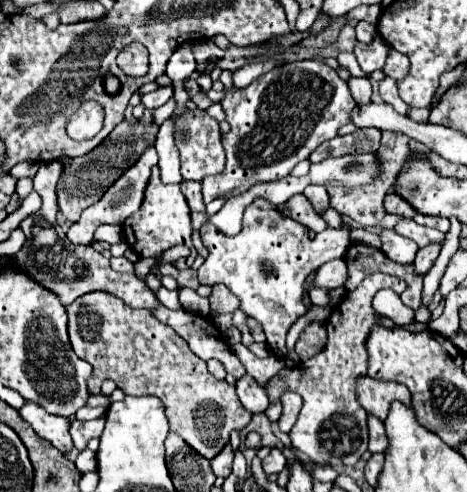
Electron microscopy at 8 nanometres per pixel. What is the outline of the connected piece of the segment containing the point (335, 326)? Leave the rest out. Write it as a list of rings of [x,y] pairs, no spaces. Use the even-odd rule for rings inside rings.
[[[369,274],[353,292],[347,292],[345,300],[333,310],[331,318],[327,320],[327,344],[321,352],[317,352],[313,358],[301,362],[295,368],[283,368],[273,378],[269,378],[265,390],[269,399],[269,404],[281,398],[284,392],[297,392],[303,398],[303,408],[299,412],[299,418],[295,426],[291,428],[291,444],[299,452],[307,454],[311,462],[331,466],[331,468],[341,468],[341,466],[355,466],[361,458],[361,454],[367,450],[367,412],[365,408],[357,402],[353,394],[353,378],[359,374],[367,372],[367,354],[365,354],[365,338],[373,324],[379,324],[377,312],[371,306],[371,300],[377,290],[381,288],[393,288],[397,294],[405,290],[405,282],[399,280],[397,276],[389,274]]]

